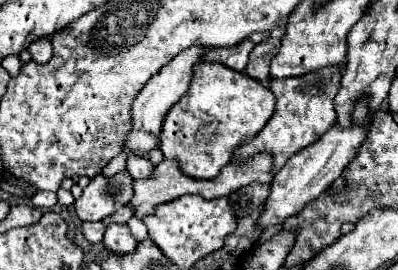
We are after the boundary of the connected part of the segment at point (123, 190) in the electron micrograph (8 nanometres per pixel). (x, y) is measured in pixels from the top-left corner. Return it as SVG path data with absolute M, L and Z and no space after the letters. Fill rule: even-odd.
M127 170L107 180L97 174L83 190L83 196L73 204L77 218L83 222L99 222L121 206L125 206L129 202L129 196L133 196L131 182L133 180Z

